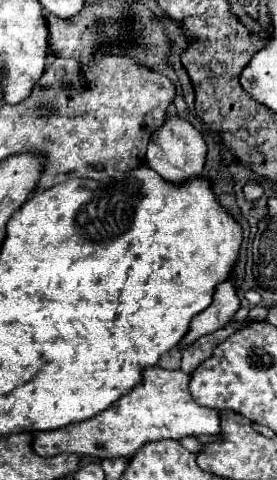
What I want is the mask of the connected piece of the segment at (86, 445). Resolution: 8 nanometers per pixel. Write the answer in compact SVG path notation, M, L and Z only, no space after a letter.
M148 367L142 381L124 397L120 397L104 413L72 423L54 431L40 431L32 435L32 451L40 457L54 457L58 453L90 455L96 459L132 457L142 445L160 439L182 439L190 435L218 435L220 417L216 409L200 407L188 391L190 375L184 371L166 371Z

